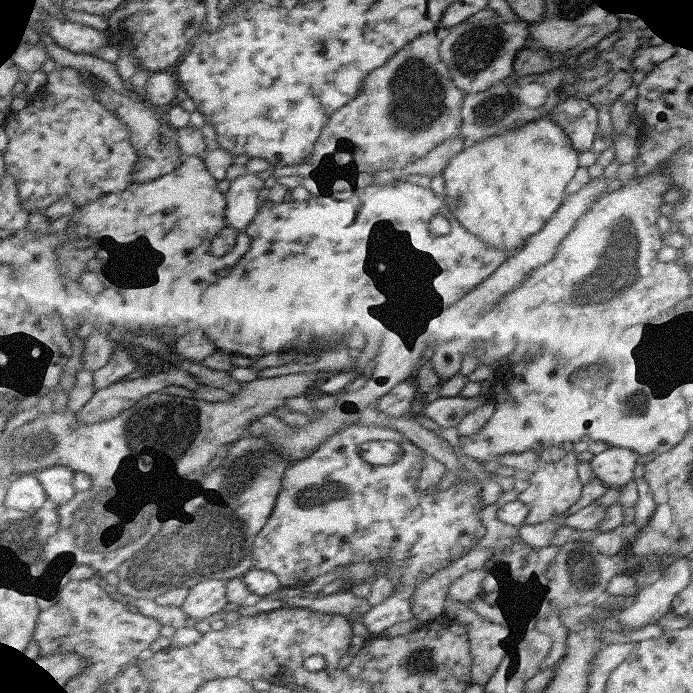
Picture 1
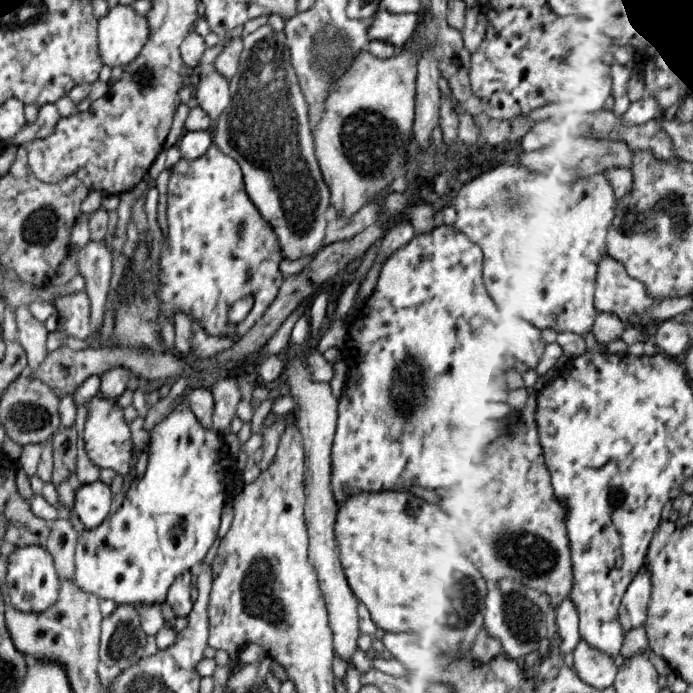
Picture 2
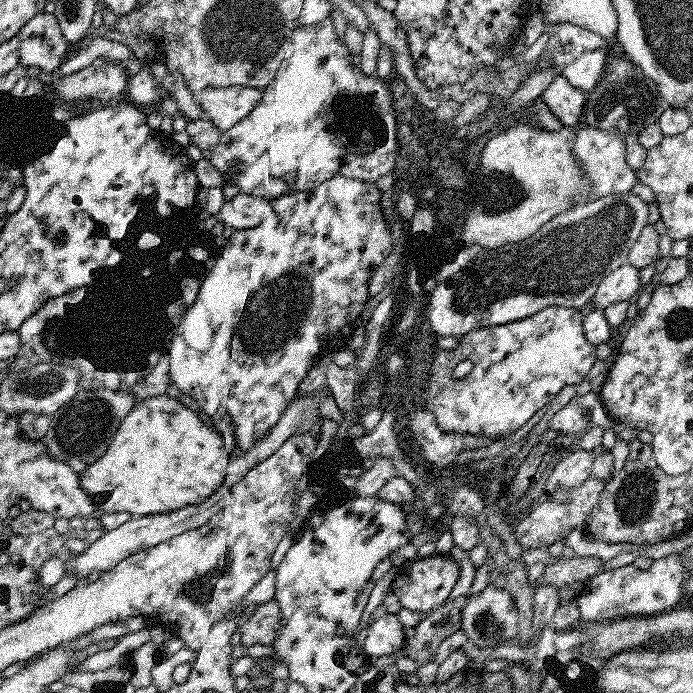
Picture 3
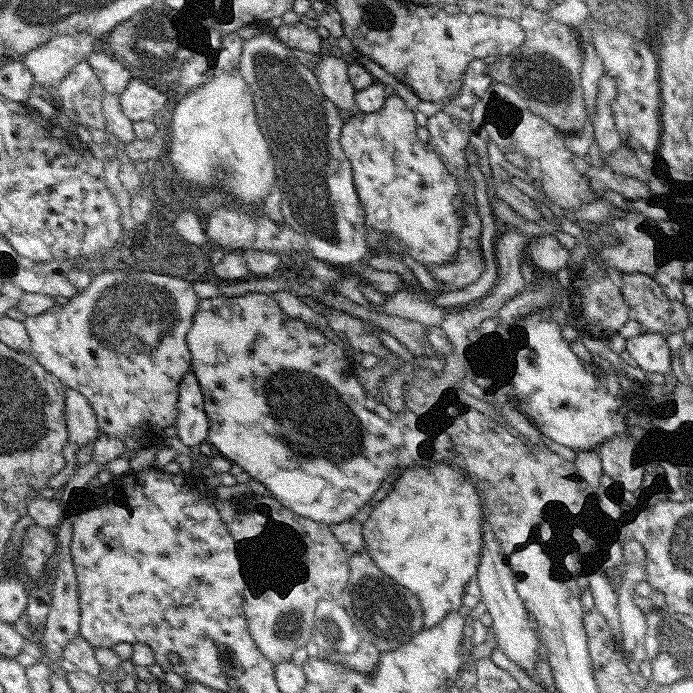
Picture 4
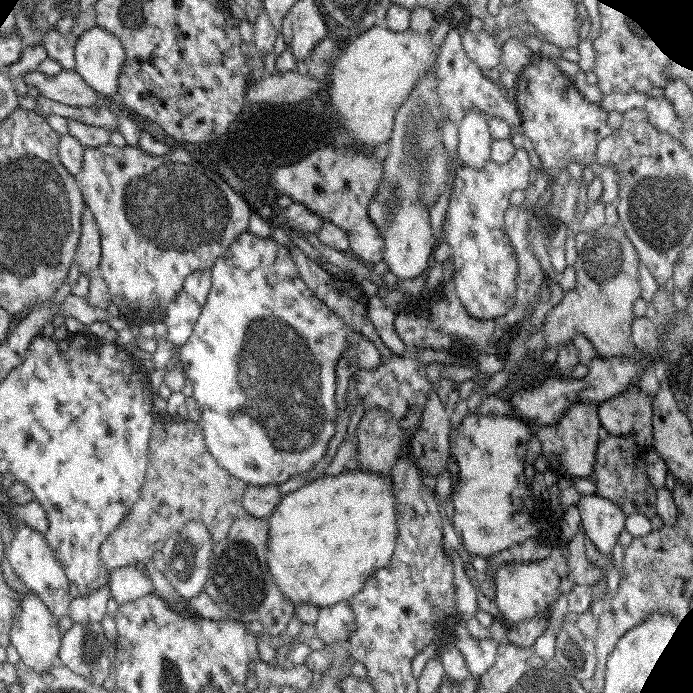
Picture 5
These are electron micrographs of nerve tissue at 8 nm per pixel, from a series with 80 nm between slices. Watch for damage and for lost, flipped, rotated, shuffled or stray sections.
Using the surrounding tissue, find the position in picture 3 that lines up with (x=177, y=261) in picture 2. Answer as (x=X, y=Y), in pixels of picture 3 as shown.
(x=518, y=417)

